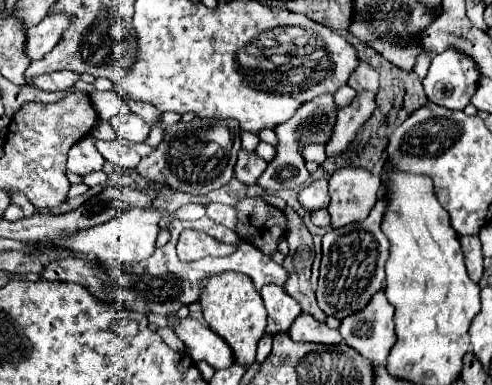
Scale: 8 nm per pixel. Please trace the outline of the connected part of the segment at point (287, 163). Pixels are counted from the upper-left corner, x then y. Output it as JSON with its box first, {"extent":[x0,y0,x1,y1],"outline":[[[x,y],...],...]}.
{"extent":[257,94,335,190],"outline":[[[321,94],[319,98],[313,98],[311,102],[303,104],[293,118],[289,118],[287,122],[275,126],[275,136],[277,136],[277,144],[275,144],[275,158],[267,164],[265,172],[261,174],[261,178],[257,180],[257,184],[265,190],[283,190],[283,188],[301,188],[307,178],[309,172],[305,168],[305,158],[301,156],[301,148],[313,142],[327,142],[327,138],[331,138],[331,130],[335,128],[335,100],[331,94]]]}

